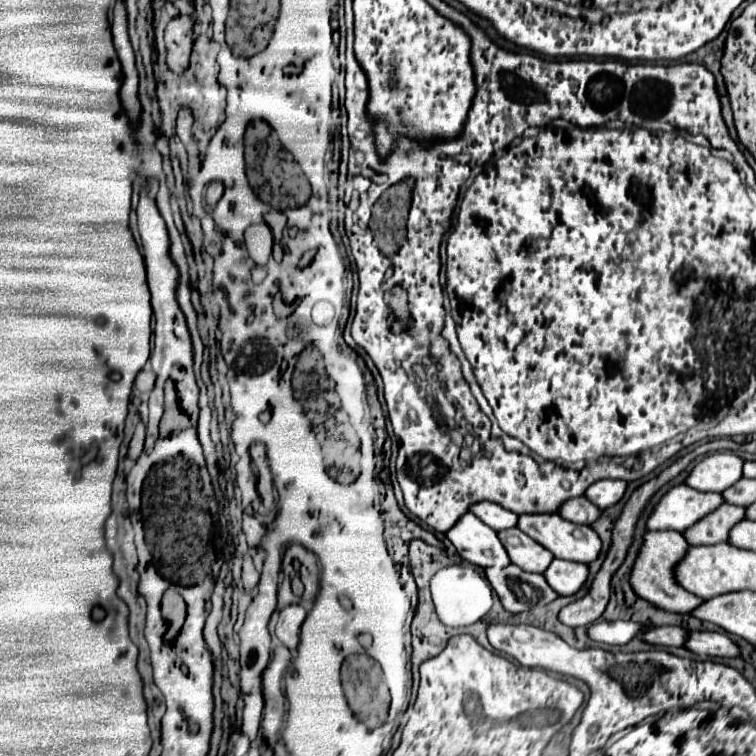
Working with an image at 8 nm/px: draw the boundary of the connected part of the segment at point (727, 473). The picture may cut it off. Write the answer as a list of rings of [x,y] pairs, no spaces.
[[[715,452],[705,456],[687,476],[685,484],[699,492],[723,492],[733,486],[743,474],[743,460],[729,452]]]

